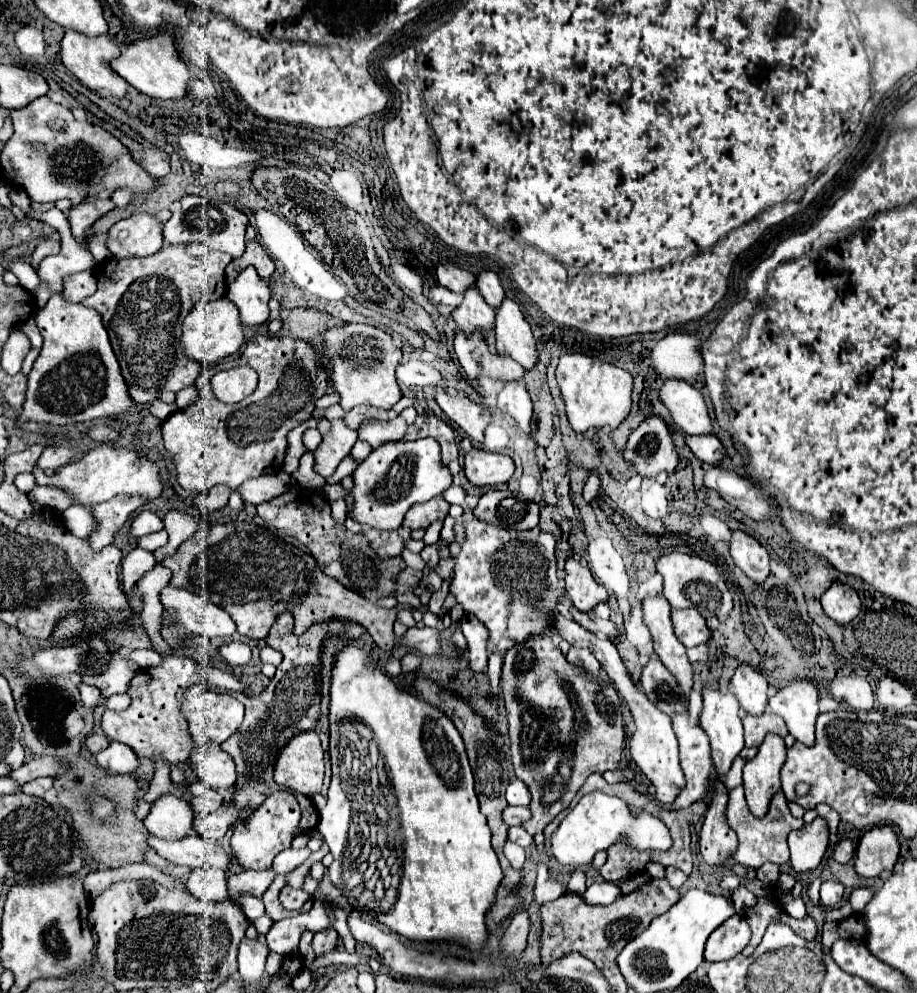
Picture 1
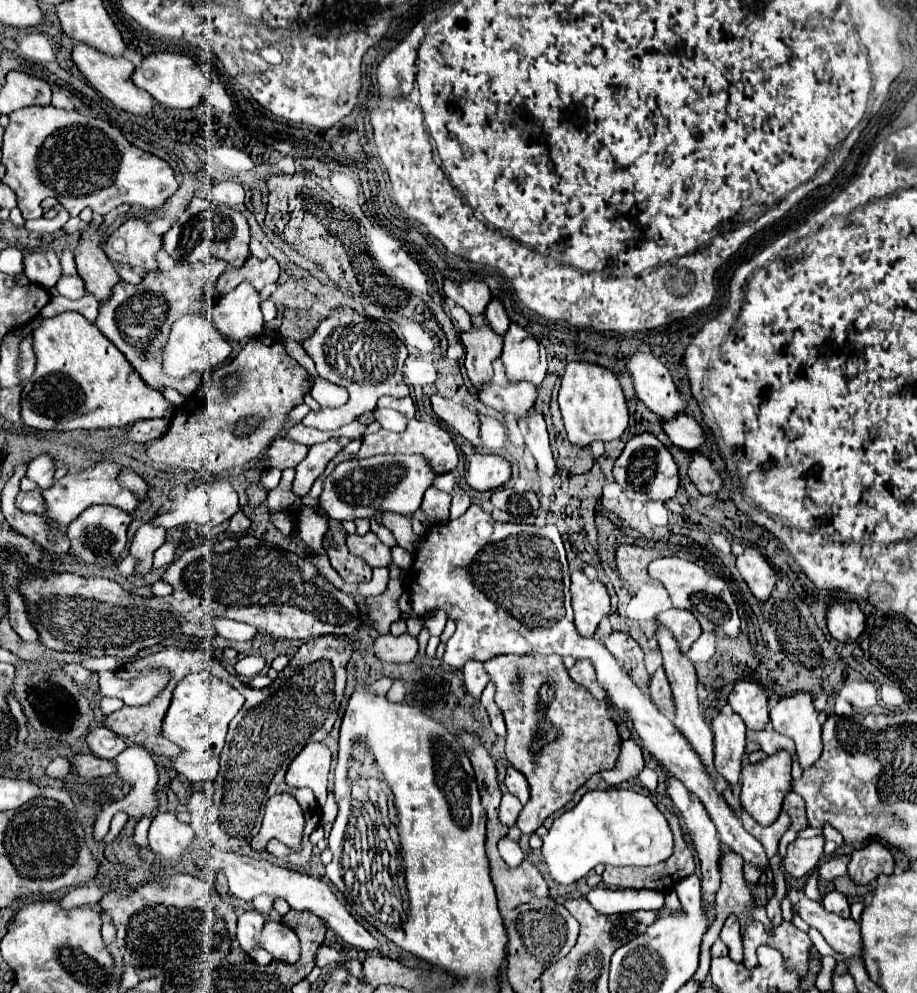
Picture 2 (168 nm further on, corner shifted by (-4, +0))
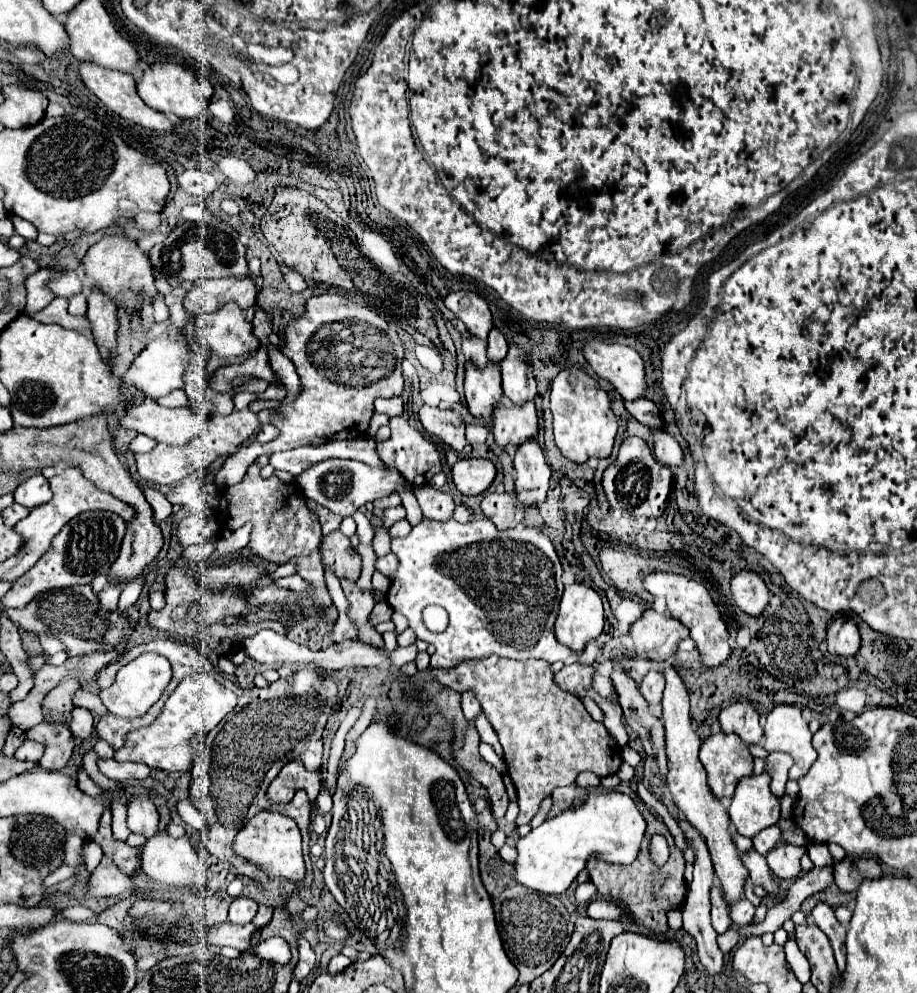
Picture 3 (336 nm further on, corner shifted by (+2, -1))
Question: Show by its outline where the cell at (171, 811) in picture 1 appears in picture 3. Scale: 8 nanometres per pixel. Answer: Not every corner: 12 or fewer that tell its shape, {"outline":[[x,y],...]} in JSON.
{"outline":[[166,831],[142,847],[142,871],[156,883],[188,887],[198,855]]}

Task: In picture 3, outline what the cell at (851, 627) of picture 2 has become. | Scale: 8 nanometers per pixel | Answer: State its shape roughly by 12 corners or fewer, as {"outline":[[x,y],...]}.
{"outline":[[850,617],[828,627],[828,653],[852,657],[860,633]]}

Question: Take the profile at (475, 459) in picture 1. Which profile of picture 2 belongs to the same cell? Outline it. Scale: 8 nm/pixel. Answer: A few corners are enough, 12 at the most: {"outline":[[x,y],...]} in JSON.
{"outline":[[472,454],[466,482],[486,492],[504,486],[512,466],[502,456]]}

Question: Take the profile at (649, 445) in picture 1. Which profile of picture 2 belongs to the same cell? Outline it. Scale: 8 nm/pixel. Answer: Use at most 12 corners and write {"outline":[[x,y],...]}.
{"outline":[[652,434],[628,440],[614,478],[630,500],[668,500],[678,466]]}

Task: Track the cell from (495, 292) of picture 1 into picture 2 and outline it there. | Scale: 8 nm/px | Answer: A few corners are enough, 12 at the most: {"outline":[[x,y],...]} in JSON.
{"outline":[[492,298],[486,306],[486,320],[494,332],[504,334],[510,318],[504,304]]}

